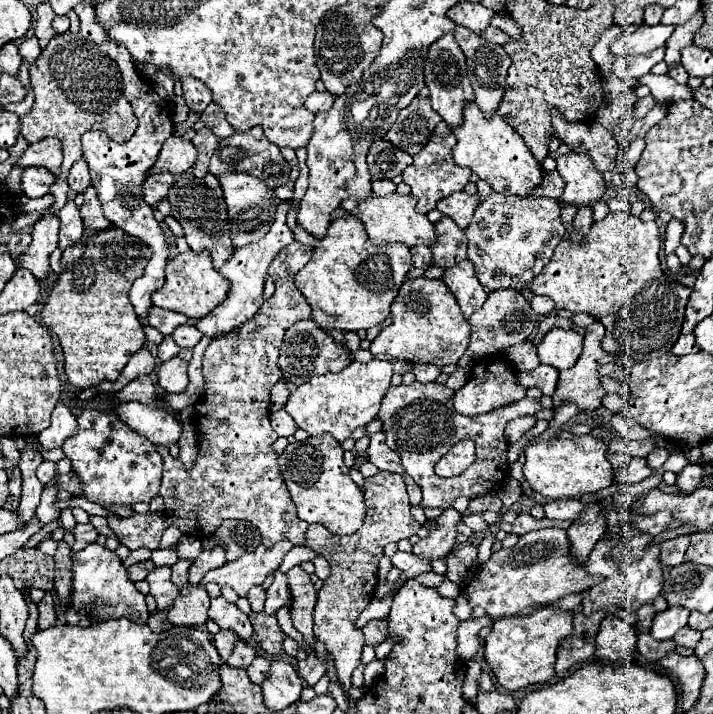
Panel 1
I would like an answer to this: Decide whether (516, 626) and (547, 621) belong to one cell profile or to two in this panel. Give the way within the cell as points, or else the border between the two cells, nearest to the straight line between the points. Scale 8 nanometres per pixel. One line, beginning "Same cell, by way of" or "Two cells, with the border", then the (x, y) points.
Same cell, by way of (534, 628)

